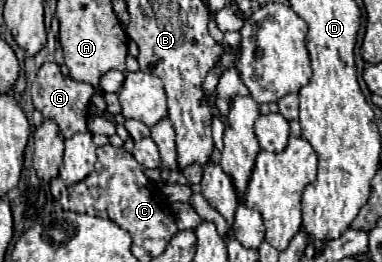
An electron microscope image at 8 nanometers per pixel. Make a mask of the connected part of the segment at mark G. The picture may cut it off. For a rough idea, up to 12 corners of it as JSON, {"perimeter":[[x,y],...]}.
{"perimeter":[[43,63],[31,87],[35,109],[65,139],[87,131],[95,89]]}

